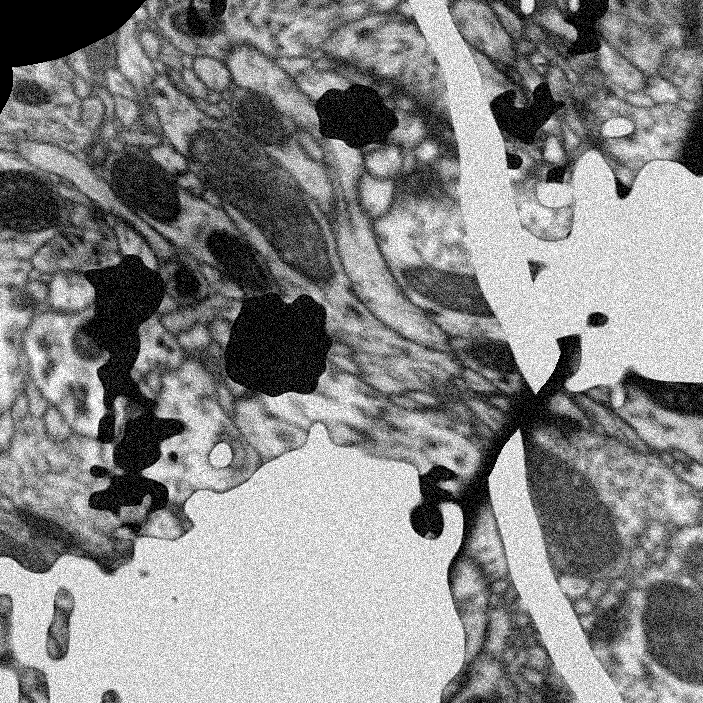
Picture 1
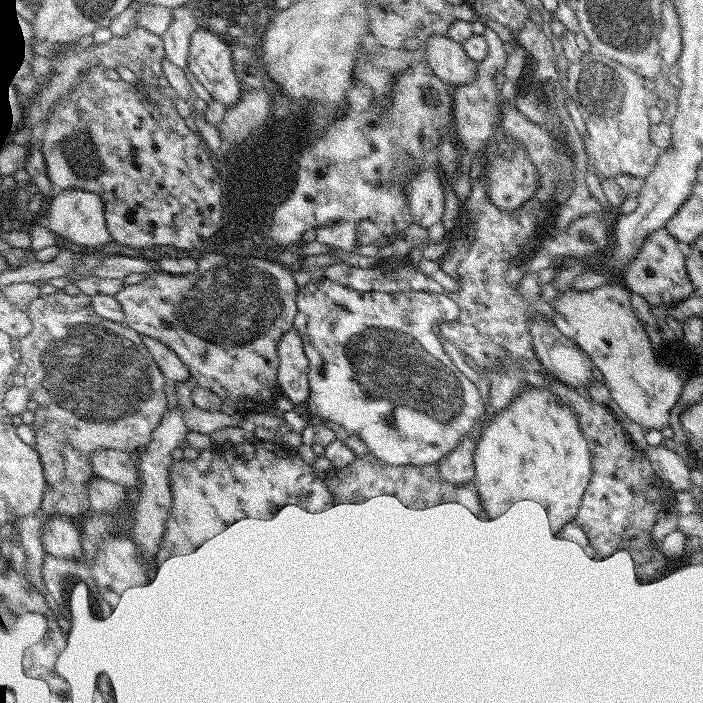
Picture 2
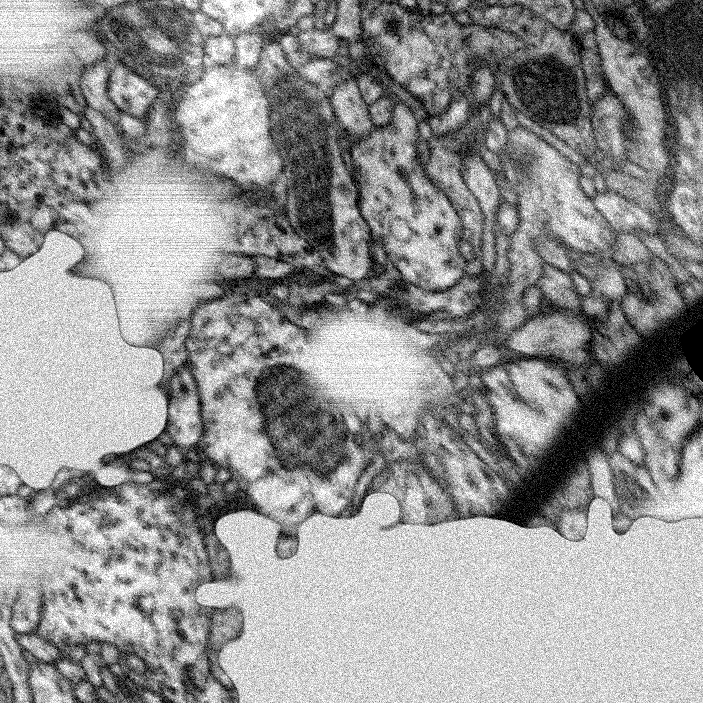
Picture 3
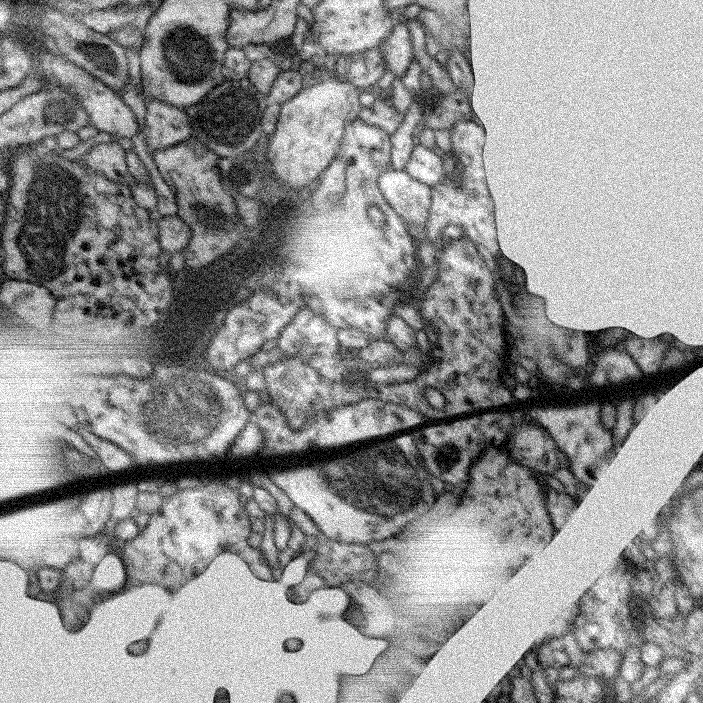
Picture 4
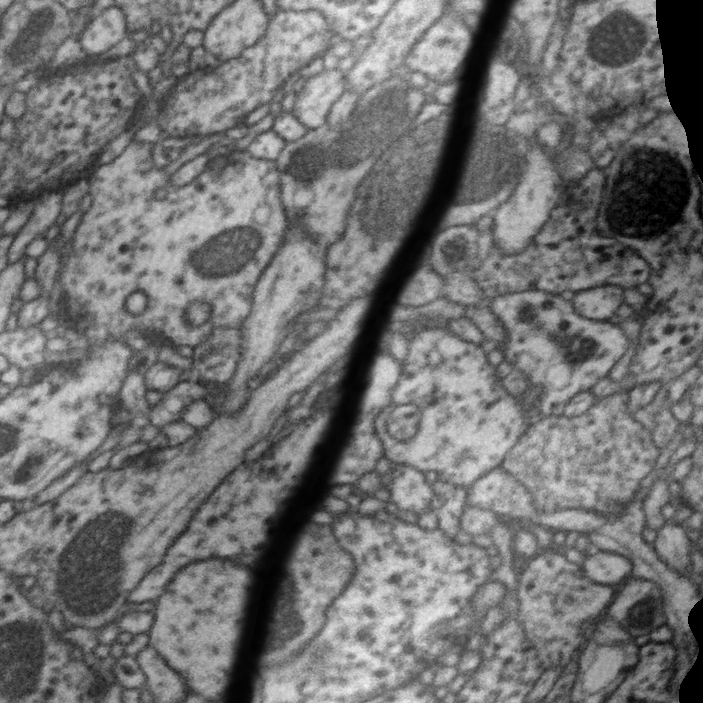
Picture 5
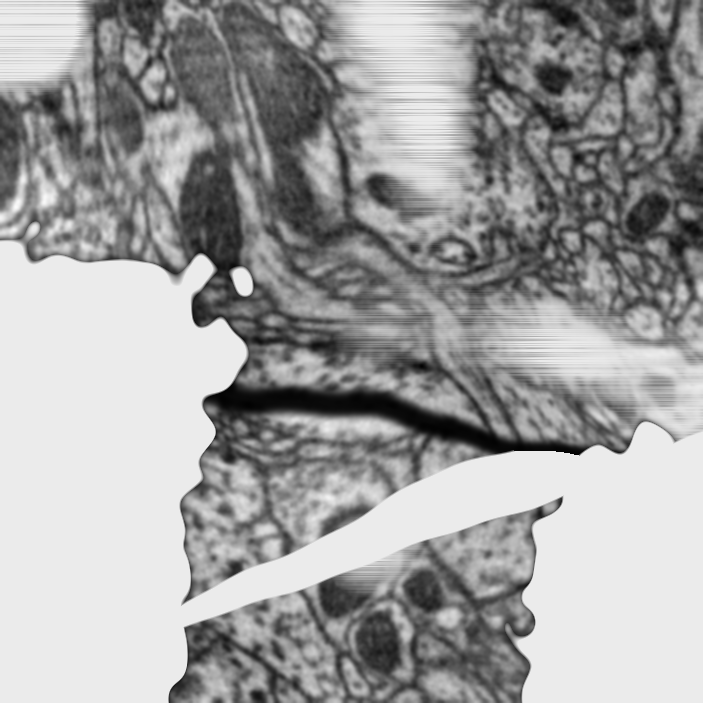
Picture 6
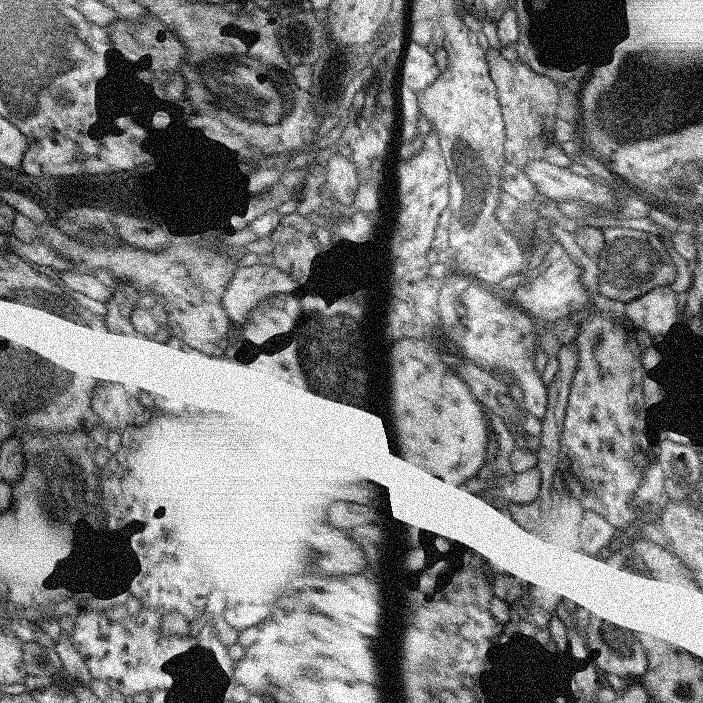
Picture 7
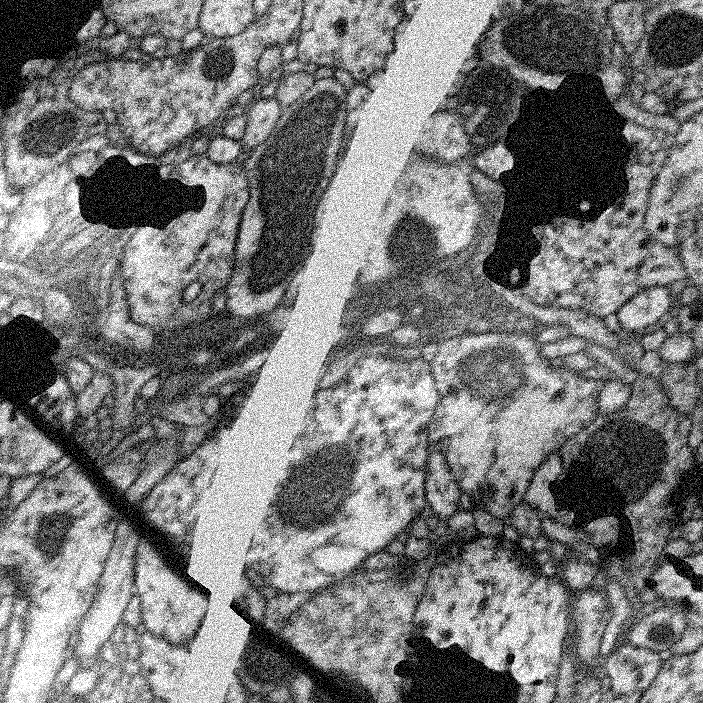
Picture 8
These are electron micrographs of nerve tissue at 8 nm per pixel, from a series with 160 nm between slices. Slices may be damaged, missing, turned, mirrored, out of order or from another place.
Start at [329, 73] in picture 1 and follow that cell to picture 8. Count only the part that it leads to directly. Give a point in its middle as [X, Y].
[259, 120]

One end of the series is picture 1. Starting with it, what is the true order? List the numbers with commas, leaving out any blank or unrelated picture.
1, 5, 6, 8, 3, 2, 4, 7

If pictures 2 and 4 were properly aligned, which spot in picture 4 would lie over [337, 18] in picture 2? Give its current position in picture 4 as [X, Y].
[309, 141]

